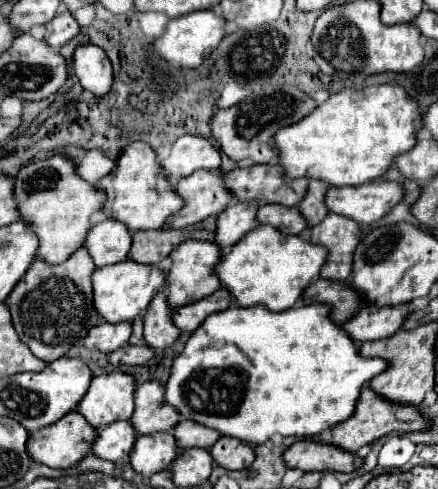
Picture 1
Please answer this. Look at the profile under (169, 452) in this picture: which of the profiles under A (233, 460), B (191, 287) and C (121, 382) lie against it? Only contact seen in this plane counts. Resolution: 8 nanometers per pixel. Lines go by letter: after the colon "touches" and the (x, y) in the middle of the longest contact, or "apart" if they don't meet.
A: apart
B: apart
C: apart

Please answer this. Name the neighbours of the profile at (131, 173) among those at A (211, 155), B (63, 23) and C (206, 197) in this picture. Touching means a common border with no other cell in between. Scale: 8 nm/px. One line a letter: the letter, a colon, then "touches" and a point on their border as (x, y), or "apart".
A: touches (162, 171)
B: apart
C: touches (179, 207)

